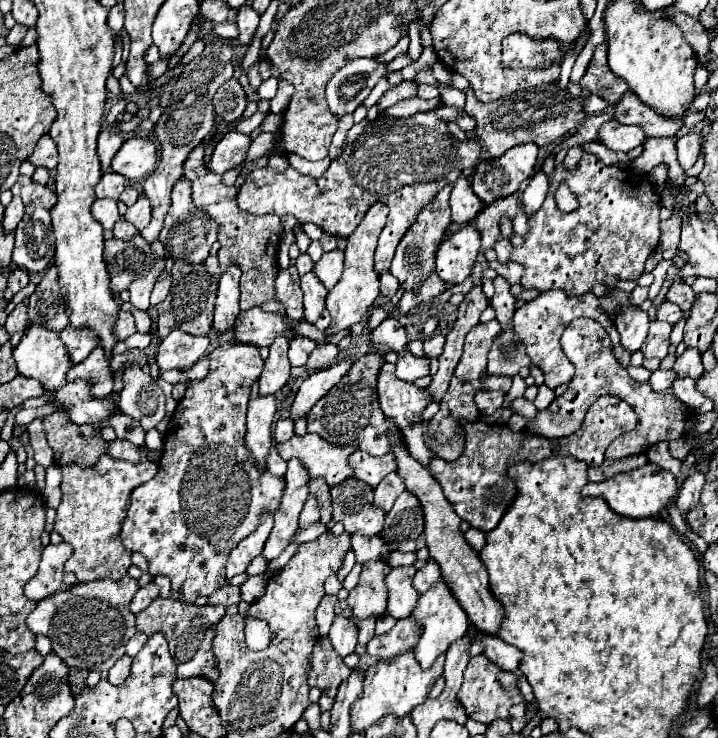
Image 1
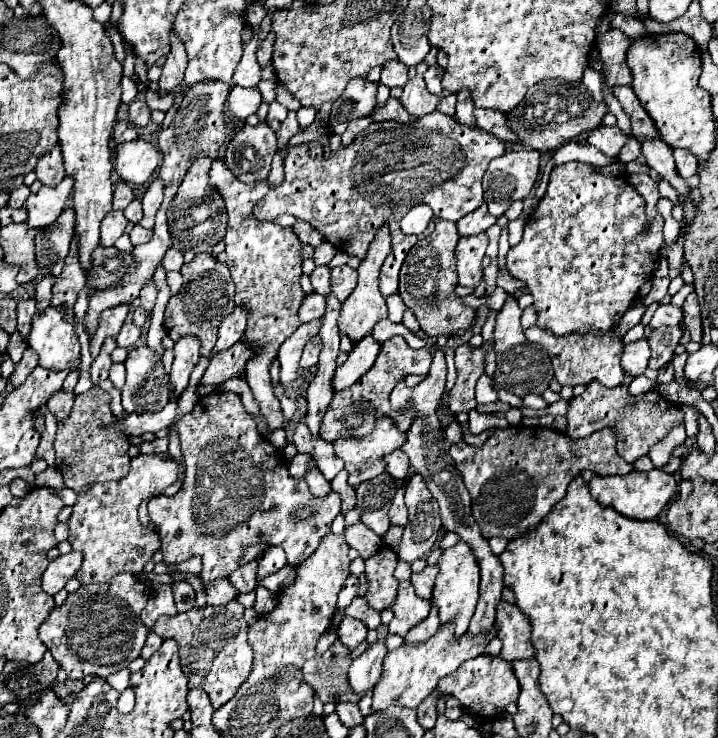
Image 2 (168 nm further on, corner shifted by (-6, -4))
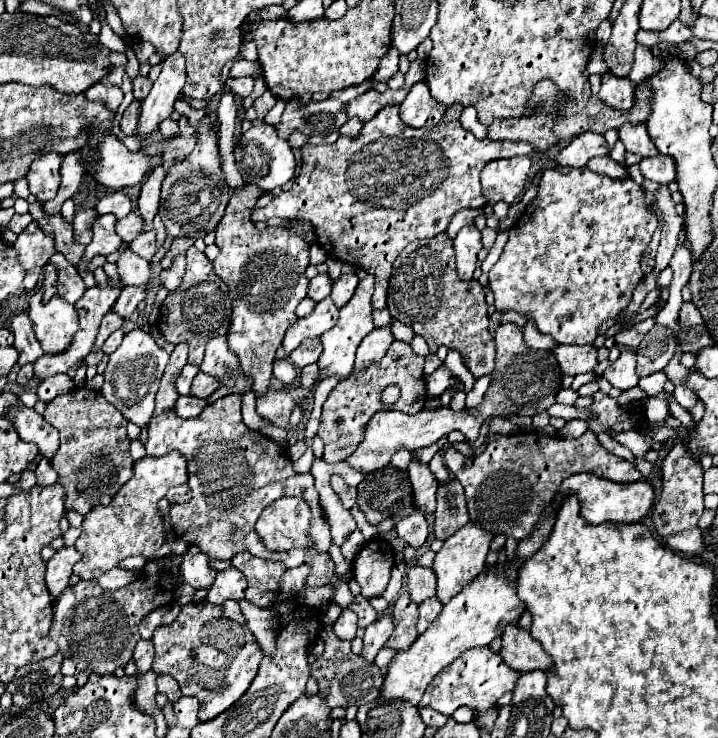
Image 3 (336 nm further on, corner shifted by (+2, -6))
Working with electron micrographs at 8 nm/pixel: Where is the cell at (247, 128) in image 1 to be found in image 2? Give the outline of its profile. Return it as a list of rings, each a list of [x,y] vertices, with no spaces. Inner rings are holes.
[[[274,101],[269,105],[269,111],[266,117],[266,124],[268,124],[268,126],[270,126],[272,130],[276,130],[276,128],[280,126],[280,122],[286,119],[287,115],[287,108]]]

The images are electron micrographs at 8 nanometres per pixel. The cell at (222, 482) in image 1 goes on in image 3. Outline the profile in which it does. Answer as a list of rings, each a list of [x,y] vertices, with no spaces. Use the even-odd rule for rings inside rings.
[[[176,344],[156,394],[154,418],[148,426],[146,440],[146,454],[164,456],[176,450],[186,458],[188,464],[188,486],[192,490],[192,500],[186,504],[172,504],[168,508],[174,534],[186,544],[198,546],[212,560],[230,560],[238,552],[250,552],[266,560],[280,560],[284,562],[284,566],[294,568],[304,562],[302,550],[268,550],[262,538],[256,534],[254,524],[258,520],[258,514],[272,500],[278,500],[282,496],[298,496],[312,506],[314,526],[310,528],[310,534],[314,545],[320,552],[328,552],[331,545],[330,530],[326,518],[326,523],[320,524],[324,522],[324,508],[320,506],[320,494],[314,490],[314,478],[310,474],[296,476],[286,450],[282,450],[268,436],[258,436],[242,422],[242,397],[239,394],[230,394],[212,402],[196,418],[178,418],[168,412],[168,406],[174,406],[179,397],[176,378],[180,376],[186,358],[188,344]],[[288,464],[290,470],[286,470]]]

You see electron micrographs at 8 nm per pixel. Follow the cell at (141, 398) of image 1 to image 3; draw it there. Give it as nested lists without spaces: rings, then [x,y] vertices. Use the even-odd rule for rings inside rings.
[[[134,328],[124,336],[116,352],[110,354],[110,362],[104,372],[106,380],[100,392],[110,404],[114,404],[124,414],[126,420],[138,424],[140,428],[146,428],[154,414],[154,396],[166,362],[168,354],[154,342],[154,338],[148,332]]]

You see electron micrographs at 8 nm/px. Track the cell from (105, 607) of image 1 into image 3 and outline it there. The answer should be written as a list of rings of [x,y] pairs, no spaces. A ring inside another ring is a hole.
[[[158,572],[154,576],[142,576],[134,582],[130,582],[130,586],[120,588],[120,590],[104,590],[96,580],[88,580],[88,582],[78,582],[76,586],[68,586],[54,602],[54,620],[52,620],[52,628],[48,632],[48,638],[54,640],[60,648],[64,656],[64,664],[62,664],[62,674],[80,674],[84,670],[92,670],[96,674],[114,674],[116,668],[122,668],[128,664],[128,660],[132,658],[132,650],[136,646],[136,642],[140,640],[138,634],[138,622],[154,608],[172,602],[174,598],[174,582],[170,578],[168,572]]]

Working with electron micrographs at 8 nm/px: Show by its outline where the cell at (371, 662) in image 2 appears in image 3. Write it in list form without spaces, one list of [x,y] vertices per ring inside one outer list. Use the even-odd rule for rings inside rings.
[[[382,614],[374,624],[370,624],[366,628],[366,634],[364,634],[364,646],[362,646],[362,652],[360,656],[366,660],[366,662],[374,662],[378,650],[386,644],[386,640],[390,638],[392,634],[392,618],[390,614]]]

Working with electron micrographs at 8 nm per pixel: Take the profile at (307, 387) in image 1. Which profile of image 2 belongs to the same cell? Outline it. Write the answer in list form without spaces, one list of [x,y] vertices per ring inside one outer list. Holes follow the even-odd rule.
[[[366,336],[360,344],[354,346],[352,354],[348,356],[348,360],[338,366],[336,374],[334,374],[334,390],[342,390],[342,388],[348,388],[352,386],[360,376],[364,376],[372,366],[374,366],[374,360],[380,352],[382,344],[378,340],[374,340],[372,336]]]

